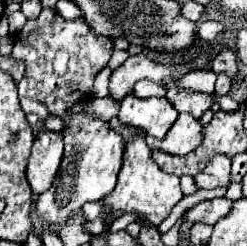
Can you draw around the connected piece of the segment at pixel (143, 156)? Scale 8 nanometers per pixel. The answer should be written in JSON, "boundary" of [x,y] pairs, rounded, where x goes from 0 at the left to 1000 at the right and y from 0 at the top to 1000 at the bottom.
{"boundary":[[[538,549],[530,573],[506,581],[506,630],[498,630],[498,671],[482,695],[474,760],[441,785],[441,801],[425,801],[409,817],[352,821],[328,858],[352,898],[393,890],[409,866],[425,882],[441,882],[457,858],[490,858],[490,866],[522,858],[522,866],[547,866],[547,874],[579,882],[587,898],[619,907],[628,923],[644,923],[644,907],[660,890],[676,890],[700,833],[733,801],[741,801],[741,785],[725,760],[725,720],[652,695],[636,679],[636,663],[619,663],[619,638],[611,638],[611,614],[603,614],[587,565],[571,549]]]}

